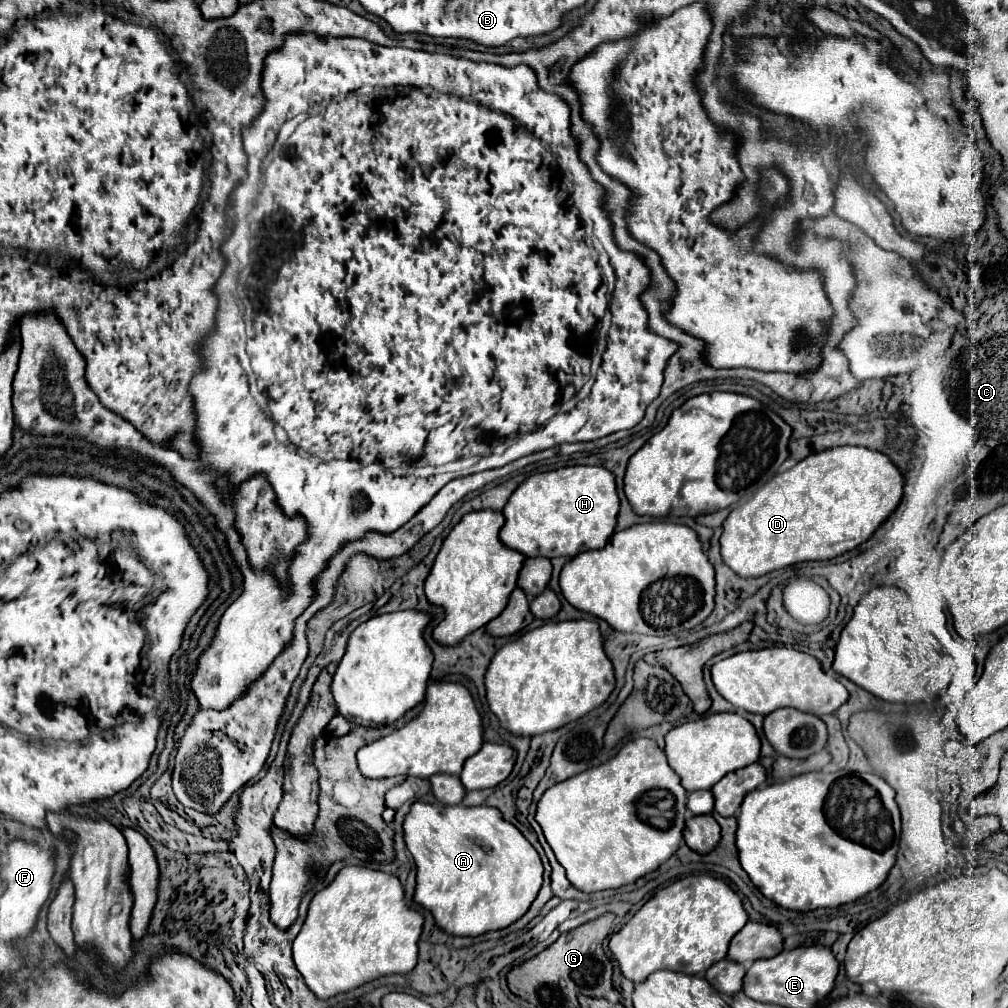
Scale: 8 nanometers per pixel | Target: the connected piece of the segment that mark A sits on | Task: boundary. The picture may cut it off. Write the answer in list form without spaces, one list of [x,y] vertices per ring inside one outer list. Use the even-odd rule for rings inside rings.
[[[414,802],[406,820],[404,820],[404,840],[406,840],[406,846],[408,850],[412,852],[414,856],[414,862],[416,862],[416,868],[418,868],[418,874],[416,874],[416,894],[414,894],[414,900],[418,904],[422,904],[426,910],[432,912],[432,916],[436,918],[436,924],[452,934],[452,936],[480,936],[484,932],[490,932],[490,930],[500,930],[500,928],[506,928],[510,926],[512,922],[516,922],[520,916],[526,914],[526,910],[530,908],[530,904],[537,896],[540,886],[542,886],[542,862],[540,862],[540,856],[534,846],[520,834],[520,830],[516,826],[512,826],[510,822],[506,822],[502,818],[502,814],[498,812],[498,808],[490,808],[490,806],[446,806],[446,804],[426,804],[426,802]],[[450,810],[482,810],[480,814],[468,814],[468,820],[450,820]]]

